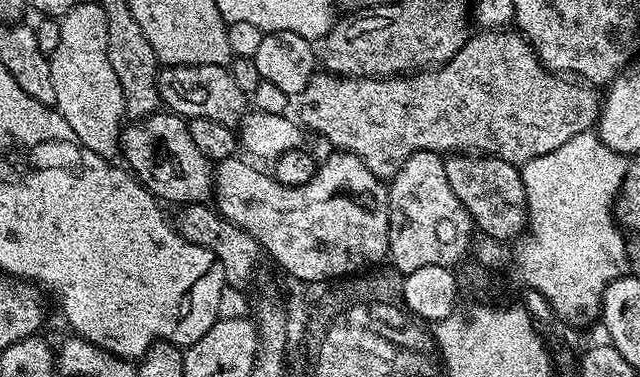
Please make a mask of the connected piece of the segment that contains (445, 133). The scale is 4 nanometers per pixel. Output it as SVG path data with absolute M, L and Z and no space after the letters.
M485 29L480 33L482 35L477 35L477 33L470 34L468 41L463 45L463 49L459 49L459 53L455 53L455 57L451 57L445 63L432 69L416 73L406 73L392 77L366 77L363 79L351 79L332 73L315 74L311 77L311 81L307 81L307 89L303 89L303 93L299 97L299 103L301 103L300 122L309 131L311 129L315 134L322 135L330 143L330 148L338 151L350 151L352 155L358 155L367 165L367 169L371 169L371 173L375 173L377 177L386 181L392 180L393 175L399 173L403 161L407 161L407 157L417 151L496 155L498 159L508 163L524 165L535 157L543 157L543 153L551 153L551 149L559 149L559 145L564 145L565 142L571 141L571 137L590 130L598 122L603 102L602 96L600 94L596 95L593 92L596 90L592 86L582 85L572 78L562 77L548 71L541 64L540 57L533 51L532 44L521 34L520 30Z

